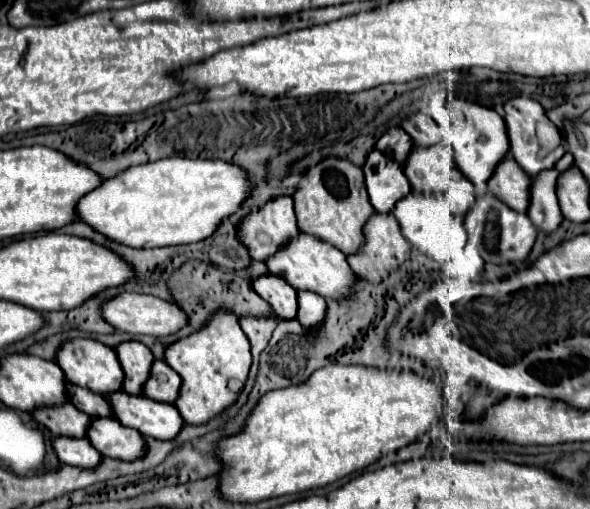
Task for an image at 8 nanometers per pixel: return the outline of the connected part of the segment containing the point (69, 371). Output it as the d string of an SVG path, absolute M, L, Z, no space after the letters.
M76 338L76 340L62 342L62 346L56 352L56 364L62 368L66 380L70 380L72 384L76 384L80 388L88 388L88 390L102 394L102 396L108 396L112 392L122 390L124 372L118 364L116 352L114 352L114 348L110 348L98 340Z

